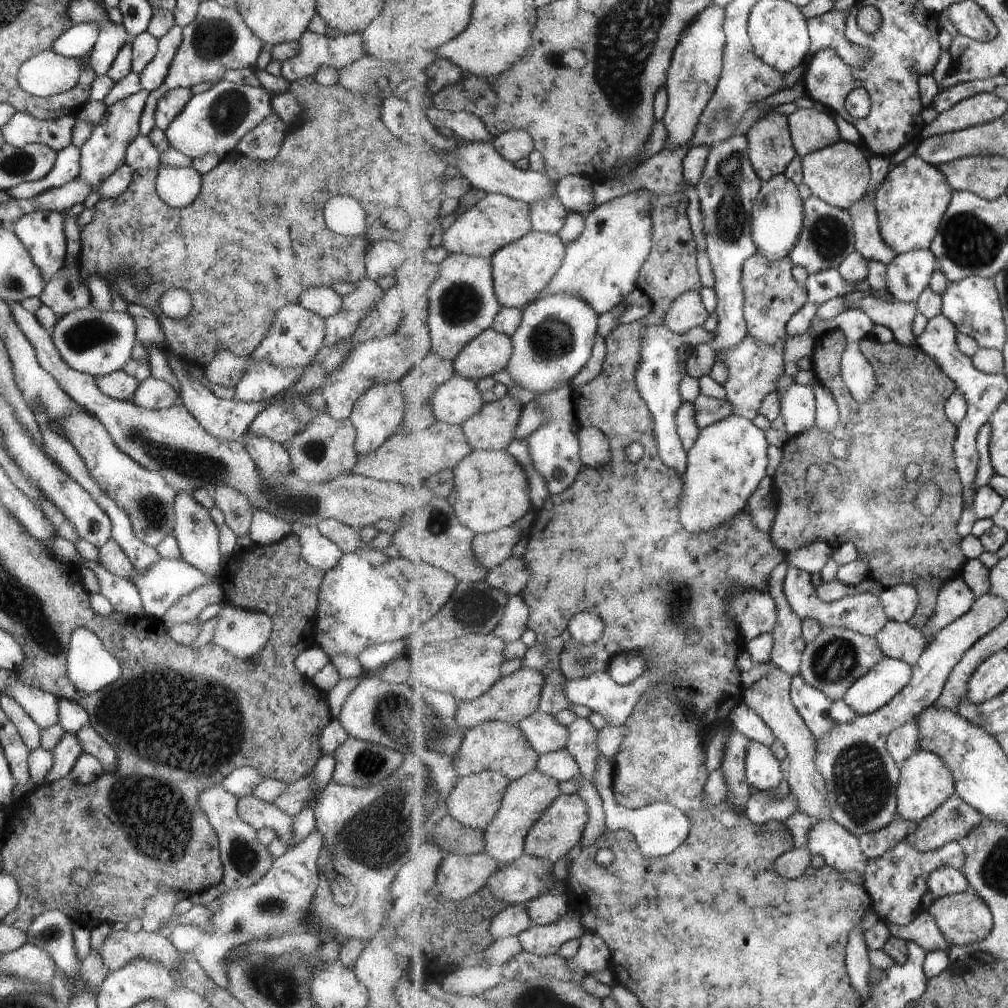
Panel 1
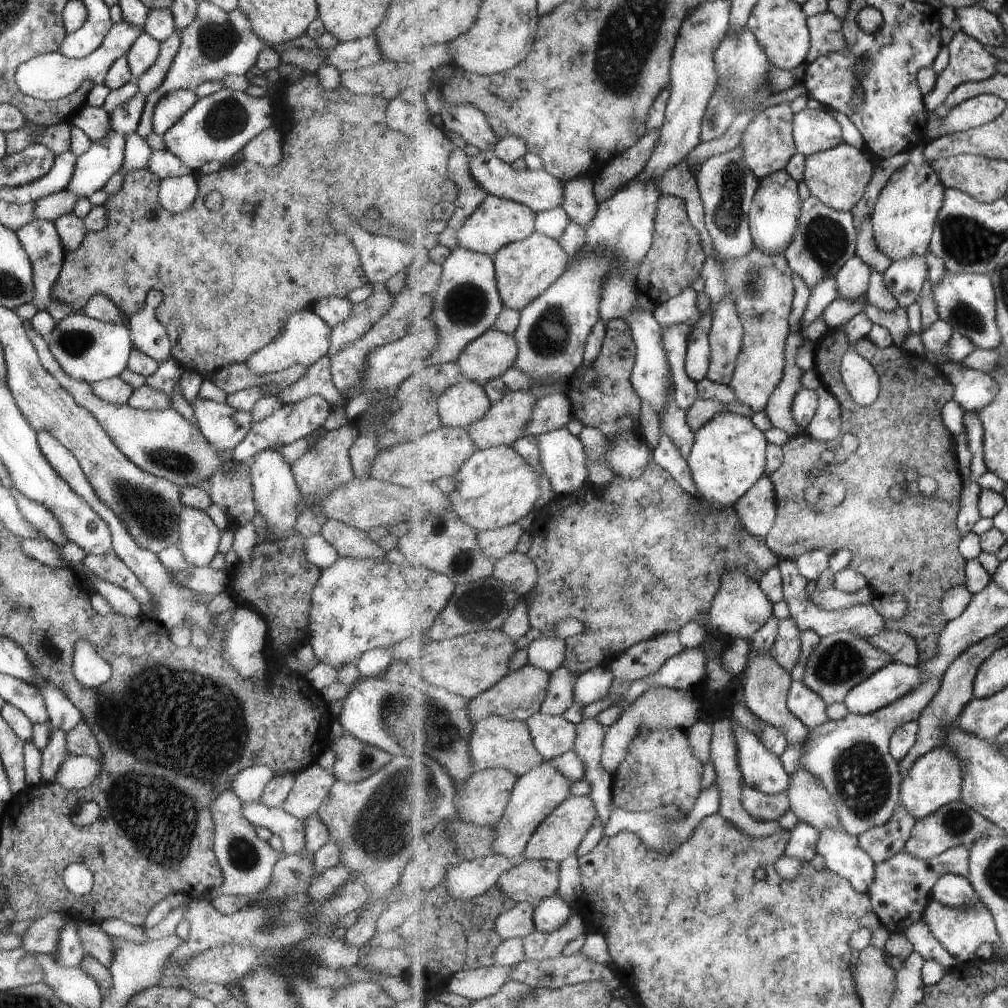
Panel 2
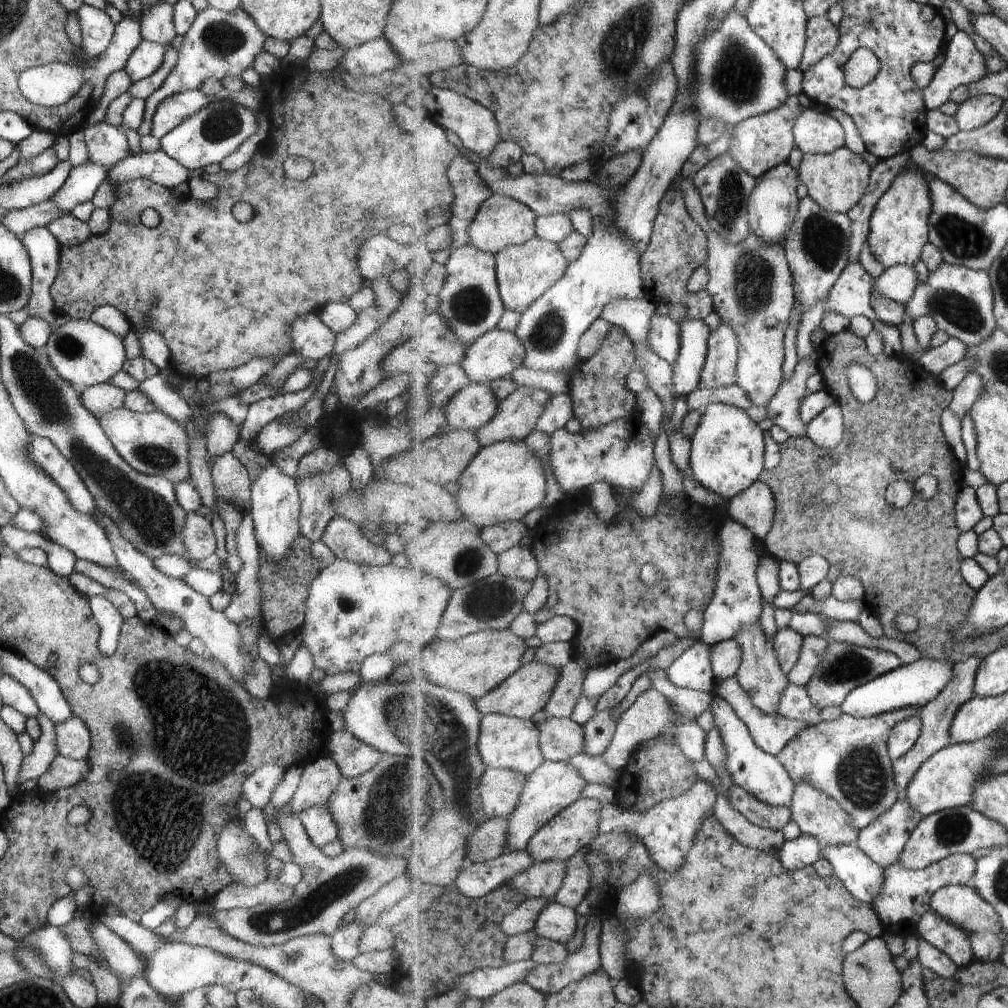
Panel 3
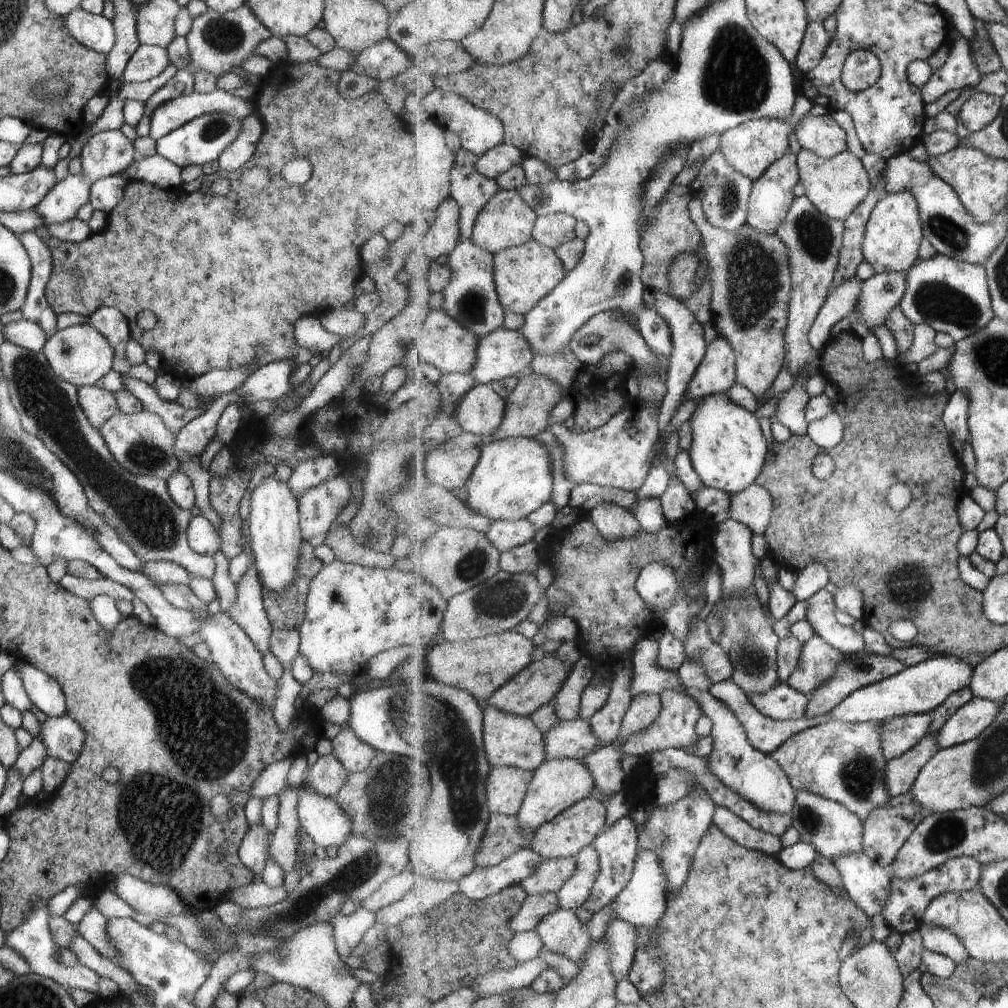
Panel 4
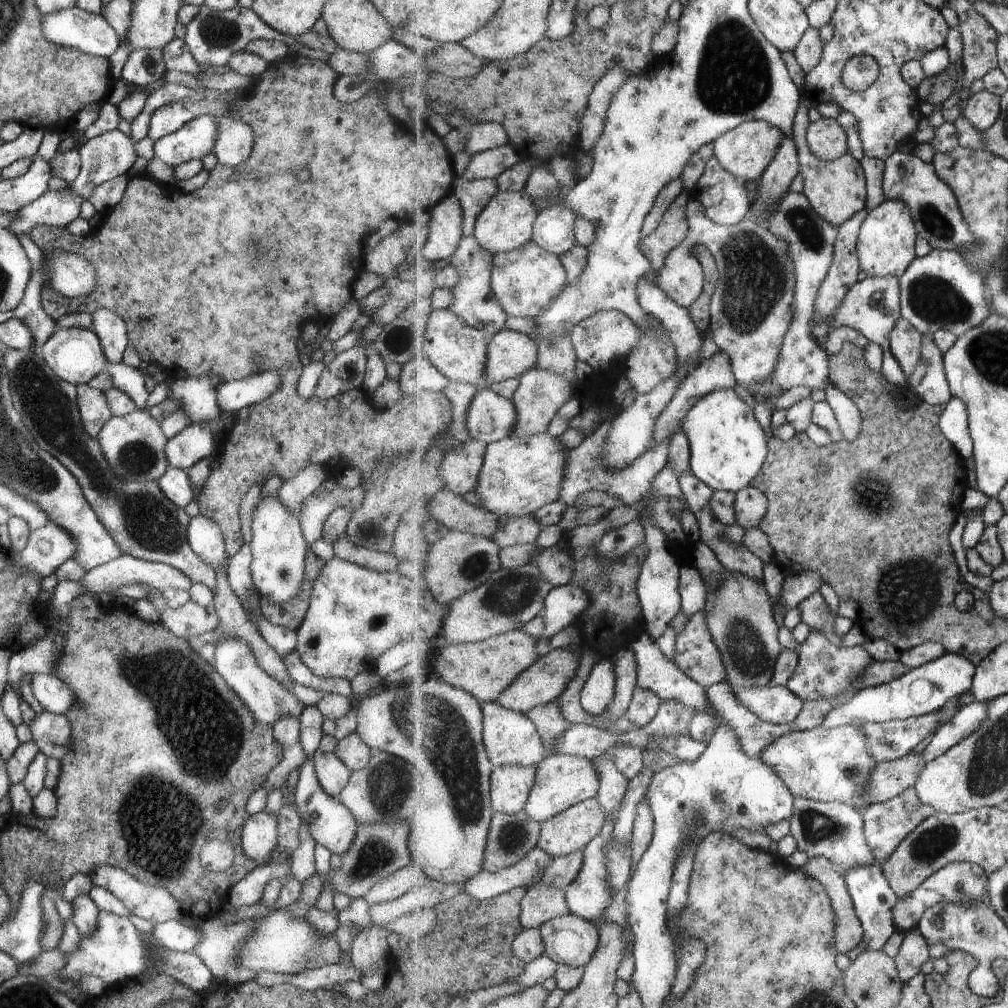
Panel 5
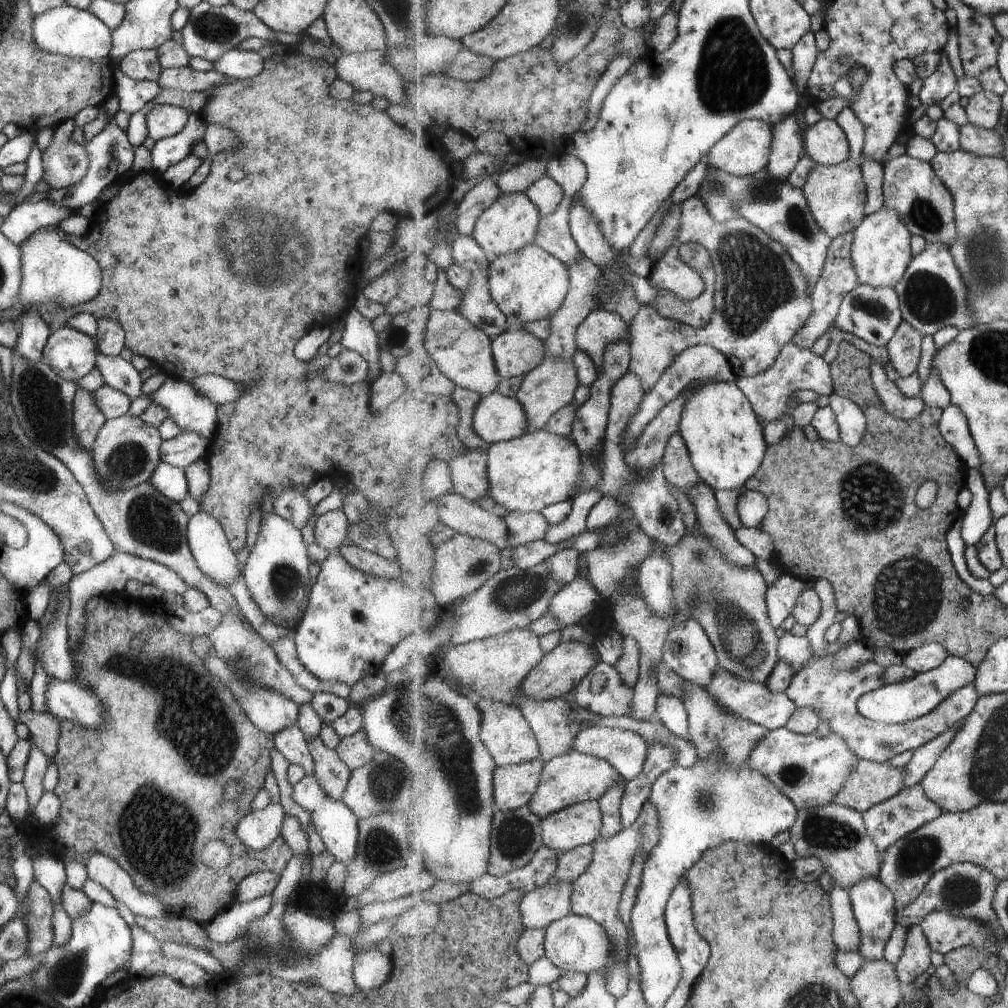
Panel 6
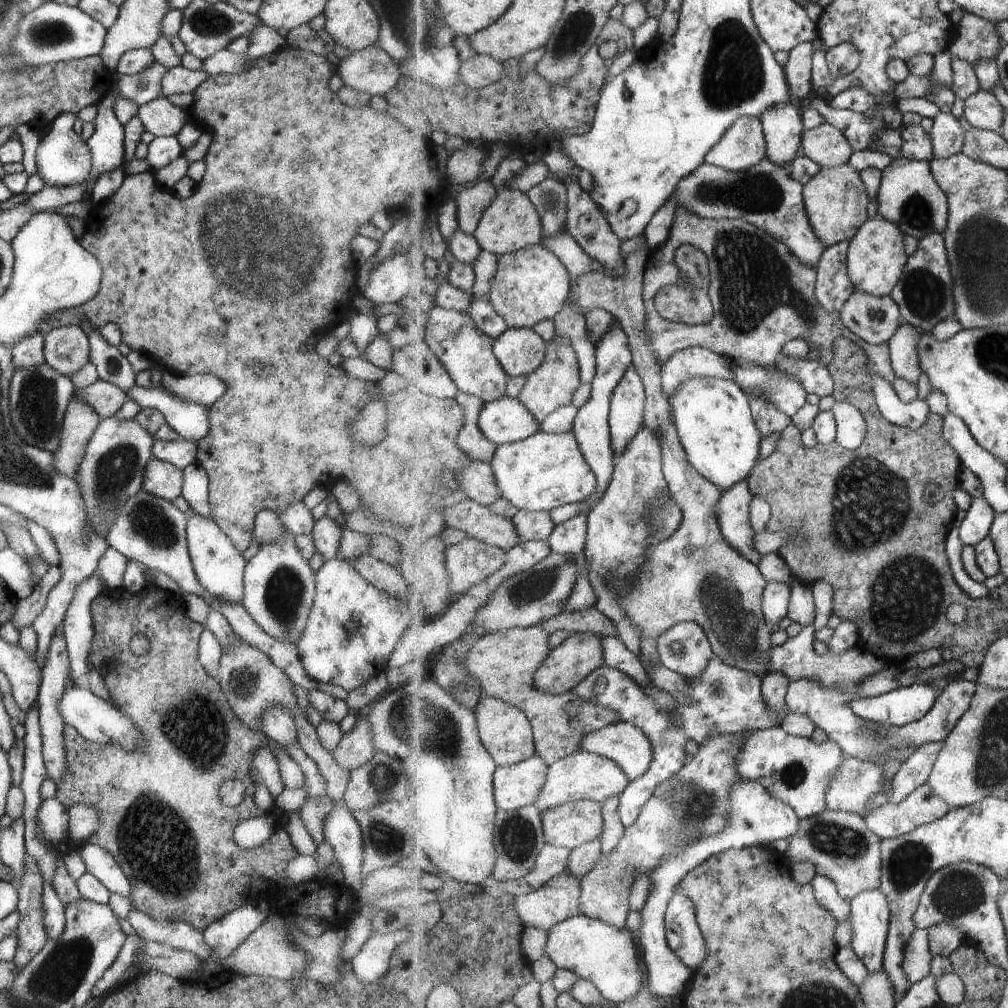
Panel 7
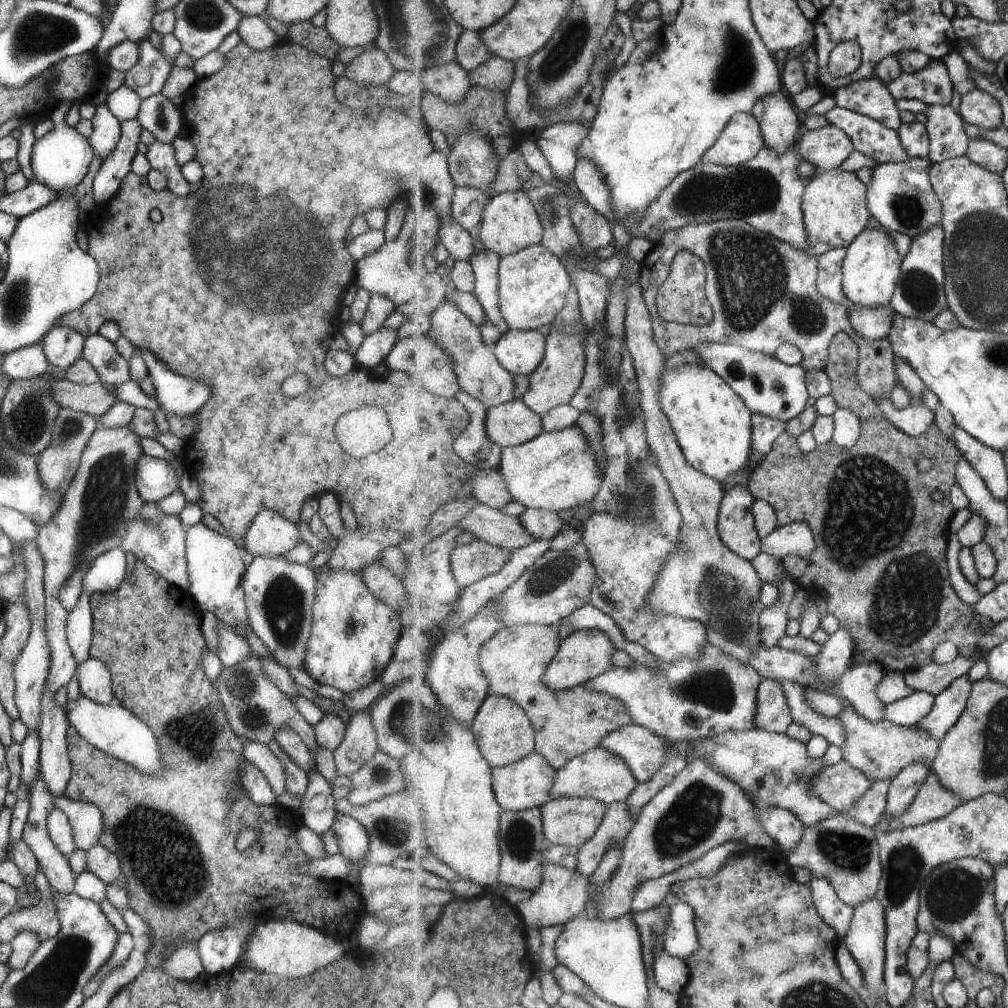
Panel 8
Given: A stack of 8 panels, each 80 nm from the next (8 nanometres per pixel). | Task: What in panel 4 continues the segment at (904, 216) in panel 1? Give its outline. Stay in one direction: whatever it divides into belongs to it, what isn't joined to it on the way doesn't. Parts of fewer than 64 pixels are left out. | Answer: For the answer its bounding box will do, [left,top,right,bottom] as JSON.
[863,191,925,273]

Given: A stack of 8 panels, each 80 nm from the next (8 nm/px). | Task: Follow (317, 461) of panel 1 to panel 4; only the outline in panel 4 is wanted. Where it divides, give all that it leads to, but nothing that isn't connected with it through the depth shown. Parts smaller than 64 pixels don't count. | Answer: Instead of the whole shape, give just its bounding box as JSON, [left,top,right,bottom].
[298,469,351,547]

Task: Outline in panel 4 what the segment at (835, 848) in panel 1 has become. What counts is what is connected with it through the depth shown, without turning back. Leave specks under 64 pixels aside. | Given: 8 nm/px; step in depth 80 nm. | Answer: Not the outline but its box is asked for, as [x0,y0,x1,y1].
[833,853,895,943]

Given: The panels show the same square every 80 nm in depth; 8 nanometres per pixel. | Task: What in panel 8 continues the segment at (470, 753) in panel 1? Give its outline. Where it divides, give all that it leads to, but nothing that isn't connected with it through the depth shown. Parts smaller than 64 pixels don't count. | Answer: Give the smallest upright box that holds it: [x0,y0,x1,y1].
[472,694,536,767]

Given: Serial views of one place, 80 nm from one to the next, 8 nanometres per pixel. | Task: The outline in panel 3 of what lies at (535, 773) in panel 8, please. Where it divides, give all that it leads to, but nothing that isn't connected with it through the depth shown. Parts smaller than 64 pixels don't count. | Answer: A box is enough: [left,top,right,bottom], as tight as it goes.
[479,767,527,818]

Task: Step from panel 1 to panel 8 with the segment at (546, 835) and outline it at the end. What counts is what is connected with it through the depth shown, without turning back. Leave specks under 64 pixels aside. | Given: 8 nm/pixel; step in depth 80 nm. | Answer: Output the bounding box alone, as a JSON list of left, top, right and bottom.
[541,797,608,848]

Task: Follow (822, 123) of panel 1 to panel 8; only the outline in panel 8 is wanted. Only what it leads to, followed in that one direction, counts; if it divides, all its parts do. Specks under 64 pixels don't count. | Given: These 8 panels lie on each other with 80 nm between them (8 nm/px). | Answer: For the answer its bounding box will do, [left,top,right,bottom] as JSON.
[797,124,856,172]

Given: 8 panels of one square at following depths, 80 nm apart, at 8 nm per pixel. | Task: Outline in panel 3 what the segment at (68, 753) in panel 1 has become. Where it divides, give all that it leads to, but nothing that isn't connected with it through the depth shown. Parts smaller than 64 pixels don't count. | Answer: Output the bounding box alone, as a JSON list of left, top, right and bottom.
[15,712,57,785]

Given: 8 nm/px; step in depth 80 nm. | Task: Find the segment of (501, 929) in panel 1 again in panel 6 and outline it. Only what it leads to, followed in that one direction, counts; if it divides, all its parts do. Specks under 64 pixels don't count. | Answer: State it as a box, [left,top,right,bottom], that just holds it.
[522,880,574,929]

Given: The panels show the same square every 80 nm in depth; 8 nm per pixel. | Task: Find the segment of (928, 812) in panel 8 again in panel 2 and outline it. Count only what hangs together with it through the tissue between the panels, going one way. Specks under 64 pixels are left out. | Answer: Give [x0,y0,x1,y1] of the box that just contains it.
[858,802,918,865]

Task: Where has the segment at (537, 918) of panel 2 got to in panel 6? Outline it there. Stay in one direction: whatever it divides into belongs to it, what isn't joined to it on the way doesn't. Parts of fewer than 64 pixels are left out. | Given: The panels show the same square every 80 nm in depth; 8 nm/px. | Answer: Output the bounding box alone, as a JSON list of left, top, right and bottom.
[546,914,634,998]

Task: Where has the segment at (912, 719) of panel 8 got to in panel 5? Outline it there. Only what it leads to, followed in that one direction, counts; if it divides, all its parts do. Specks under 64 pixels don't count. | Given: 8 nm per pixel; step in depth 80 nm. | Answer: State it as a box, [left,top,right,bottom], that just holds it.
[821,653,976,729]

